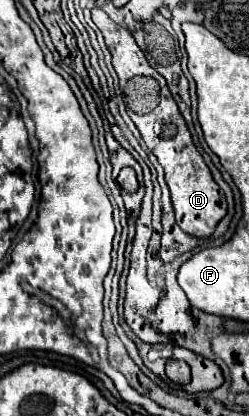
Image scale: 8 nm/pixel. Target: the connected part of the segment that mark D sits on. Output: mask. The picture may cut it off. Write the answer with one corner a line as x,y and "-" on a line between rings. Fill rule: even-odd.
174,107
174,119
164,119
168,117
168,113
160,117
156,111
150,111
146,115
138,115
130,111
130,117
136,123
144,143
156,155
158,163
166,171
166,183
170,187
174,215
180,229
192,237
212,235
218,221
226,215
226,197
224,197
224,191
218,187
218,183
212,179
212,173
206,167
196,145
192,143
192,135
178,107

